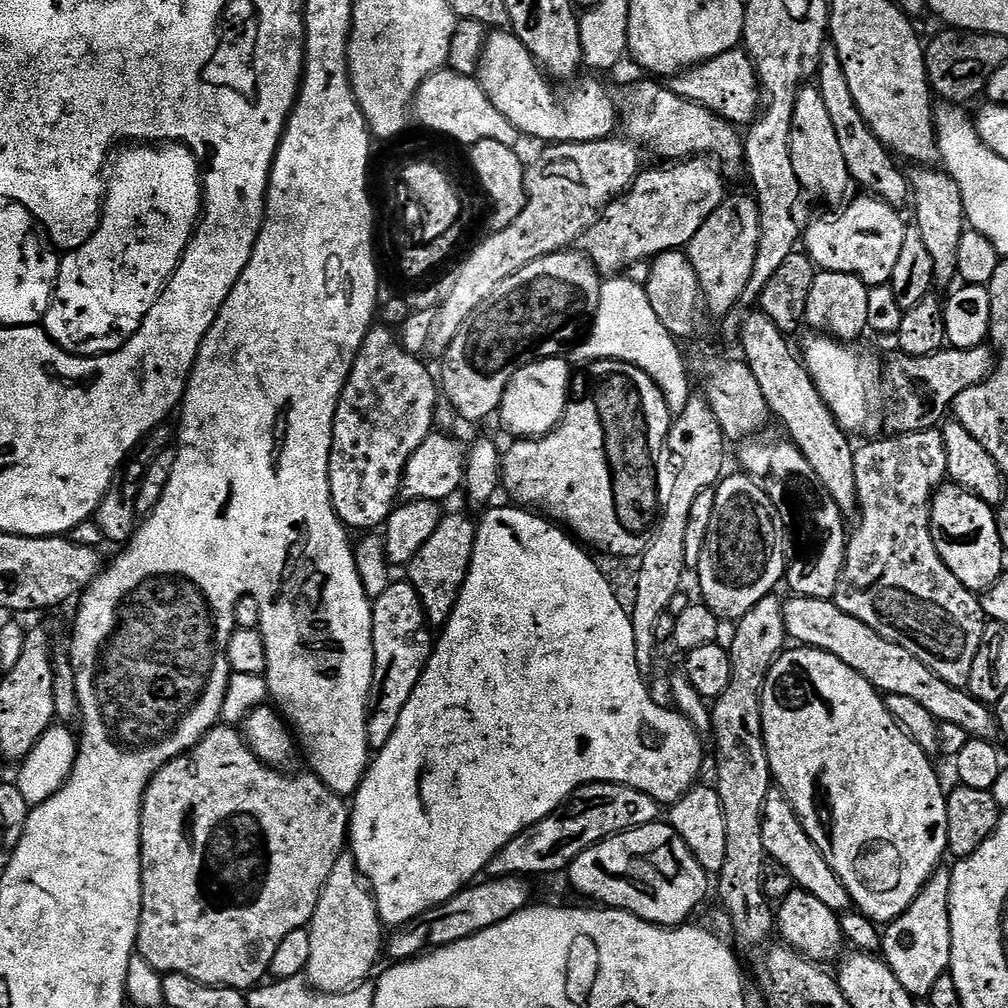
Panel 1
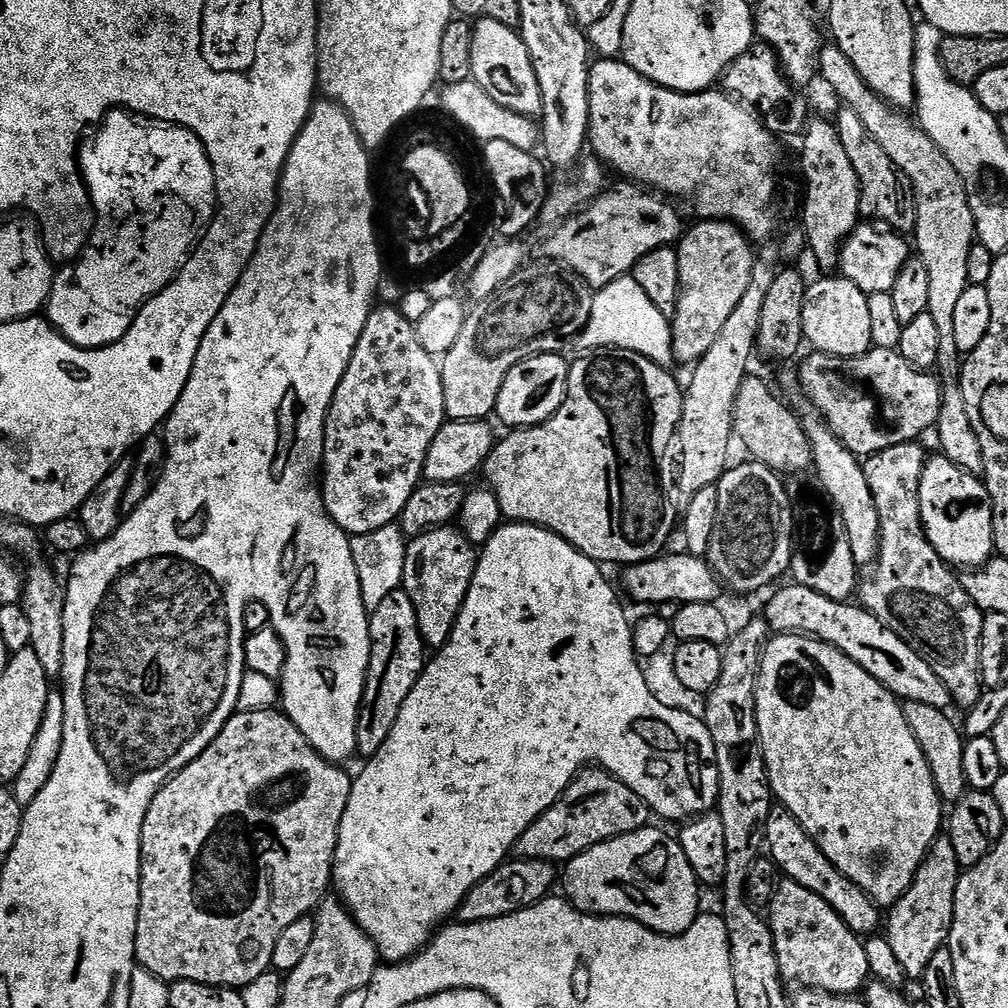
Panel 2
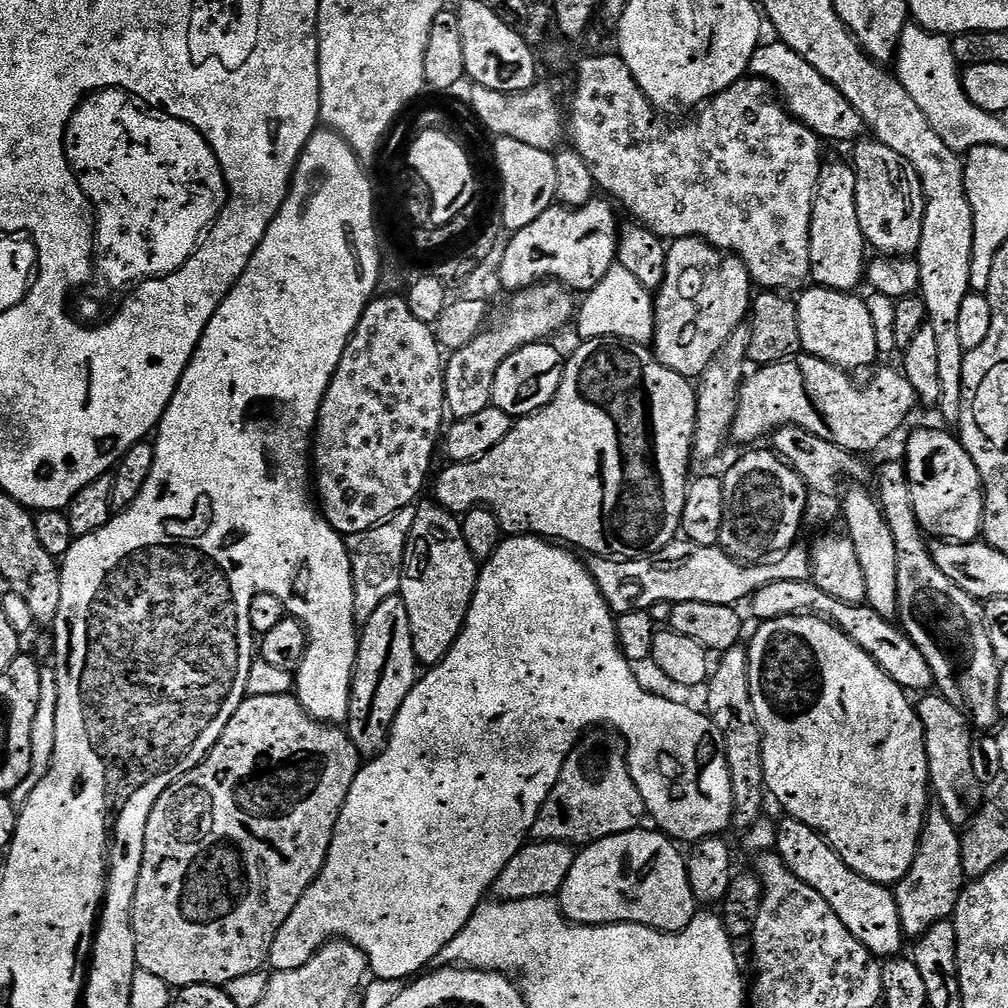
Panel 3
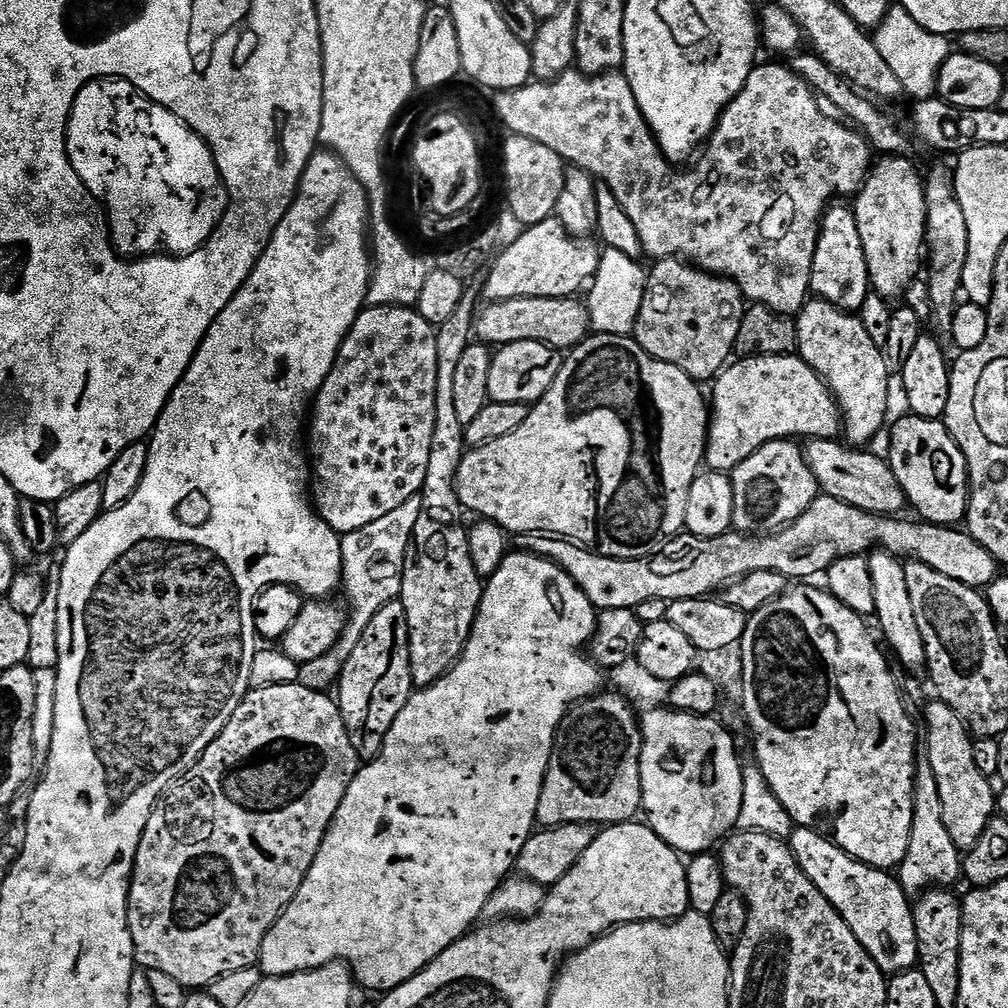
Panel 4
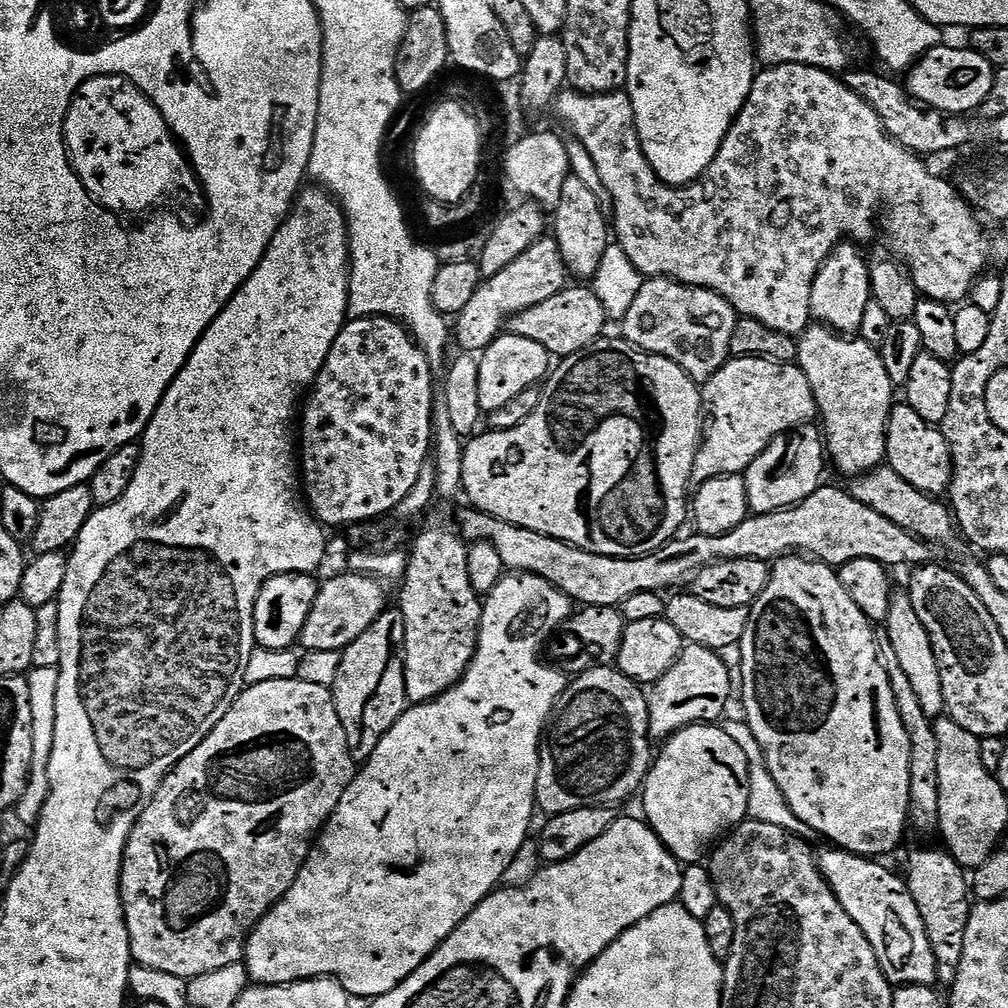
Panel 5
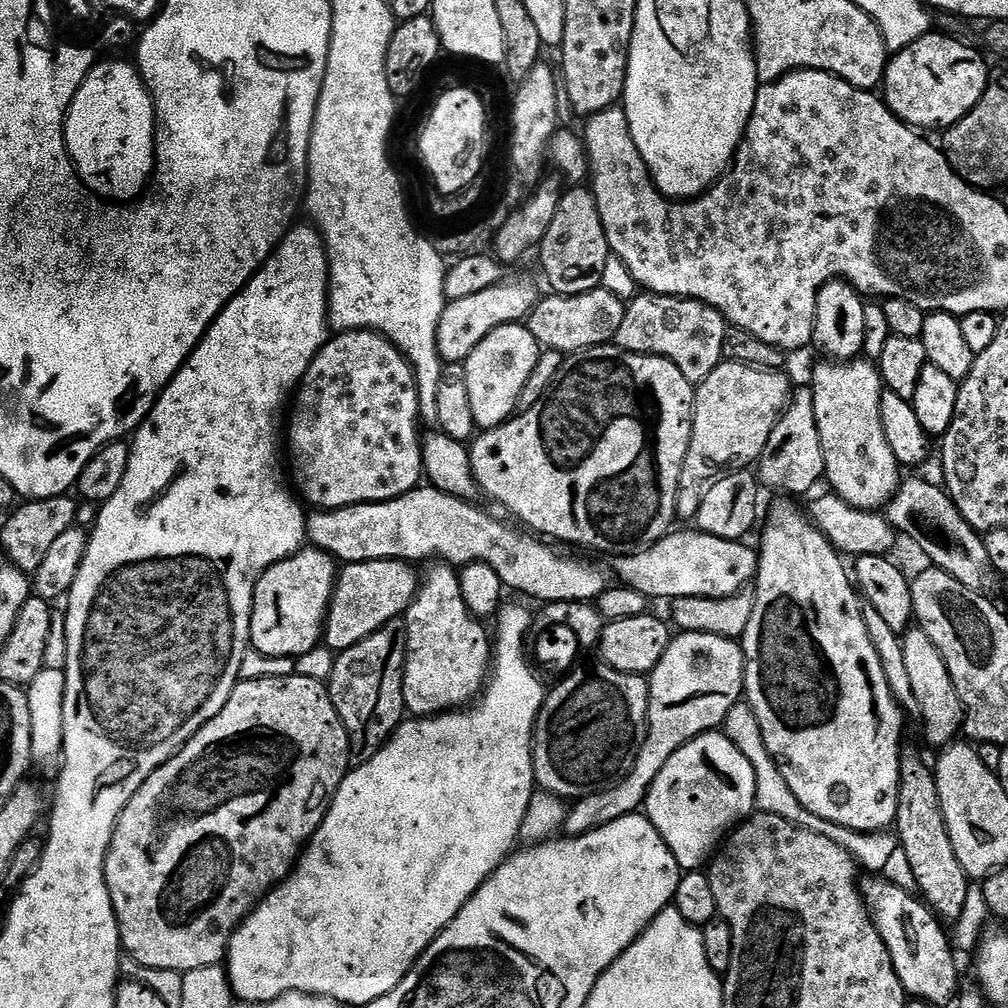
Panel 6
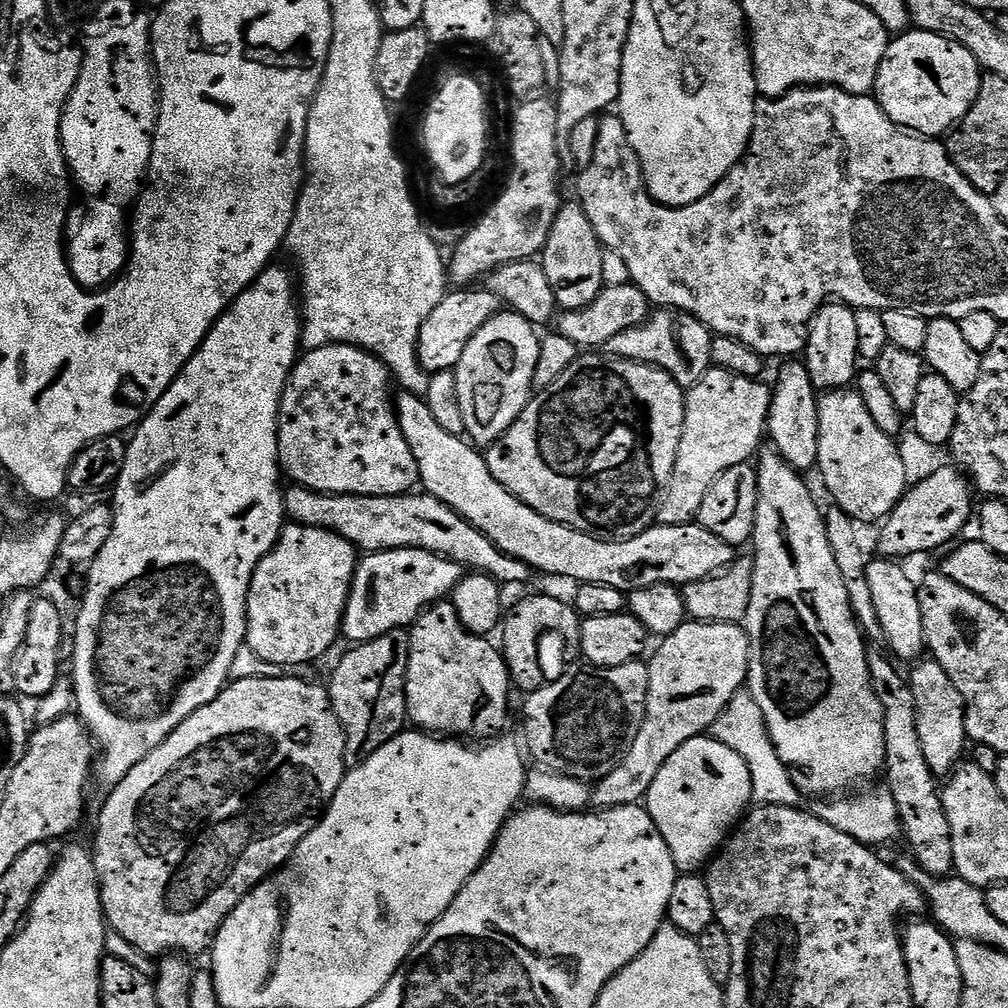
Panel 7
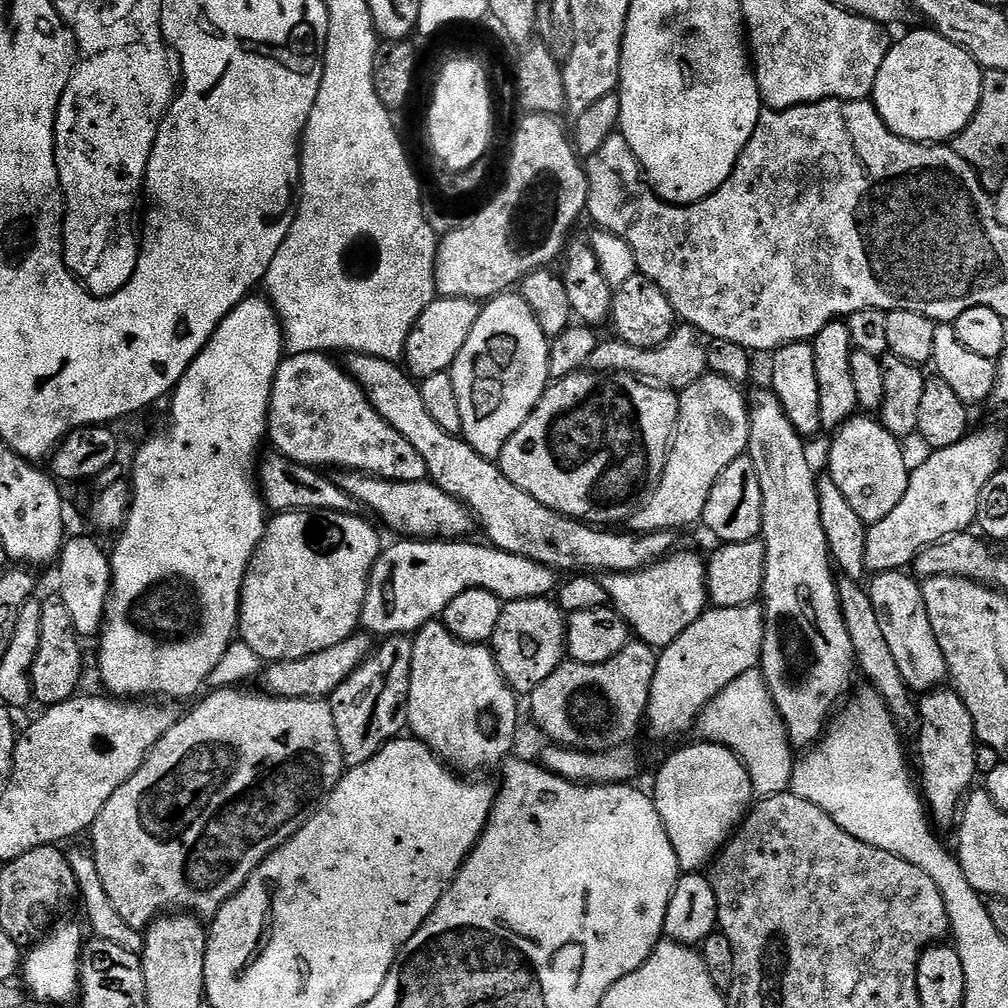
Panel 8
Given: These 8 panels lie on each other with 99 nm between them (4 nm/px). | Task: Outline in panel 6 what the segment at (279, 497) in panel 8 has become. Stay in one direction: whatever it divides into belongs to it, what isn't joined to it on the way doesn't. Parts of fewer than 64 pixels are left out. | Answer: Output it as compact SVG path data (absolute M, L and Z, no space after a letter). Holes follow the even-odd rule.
M417 486L401 496L393 496L387 500L375 500L369 504L355 504L345 508L329 508L312 510L307 513L307 539L311 547L321 548L341 565L352 563L374 562L375 560L402 560L417 562L443 562L449 566L466 564L485 564L498 574L505 589L521 592L532 600L540 600L544 604L558 602L595 602L610 586L610 580L596 564L587 564L584 560L575 560L572 556L563 556L555 552L551 543L529 534L527 531L515 532L508 524L495 520L488 512L479 508L479 503L463 500L457 496L446 494L431 486Z

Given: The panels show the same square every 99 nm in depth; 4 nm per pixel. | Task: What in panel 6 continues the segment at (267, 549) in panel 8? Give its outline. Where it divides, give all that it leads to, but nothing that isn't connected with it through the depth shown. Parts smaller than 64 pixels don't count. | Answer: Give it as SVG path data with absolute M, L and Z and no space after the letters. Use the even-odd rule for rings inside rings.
M311 546L301 548L290 558L266 569L260 575L260 580L254 590L252 618L250 620L251 647L274 658L286 658L287 656L297 658L317 648L324 634L324 622L328 608L332 604L337 575L337 561L321 548Z

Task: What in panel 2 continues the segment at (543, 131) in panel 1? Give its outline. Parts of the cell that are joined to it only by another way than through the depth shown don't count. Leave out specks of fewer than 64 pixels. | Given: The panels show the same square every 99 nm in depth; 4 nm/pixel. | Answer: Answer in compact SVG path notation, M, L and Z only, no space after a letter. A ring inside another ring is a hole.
M476 20L472 30L472 79L498 106L514 110L523 116L539 117L542 110L542 94L538 86L538 74L530 62L523 38L514 28L502 26L502 22Z

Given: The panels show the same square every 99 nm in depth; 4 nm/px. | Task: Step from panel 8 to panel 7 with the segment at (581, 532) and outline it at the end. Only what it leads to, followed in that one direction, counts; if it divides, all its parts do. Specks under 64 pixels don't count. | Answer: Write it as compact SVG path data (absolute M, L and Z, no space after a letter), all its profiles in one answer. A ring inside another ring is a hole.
M401 391L395 397L394 407L406 446L410 446L414 462L418 462L423 491L450 506L450 510L466 518L470 526L482 530L498 550L518 558L529 569L536 571L537 568L548 576L565 576L568 580L576 580L577 585L614 586L619 592L631 594L655 584L696 584L723 572L734 559L733 545L722 542L718 534L710 534L710 530L698 522L678 526L657 523L629 540L601 538L554 522L510 494L510 490L490 474L485 453L479 447L473 446L464 436L442 430L423 396Z

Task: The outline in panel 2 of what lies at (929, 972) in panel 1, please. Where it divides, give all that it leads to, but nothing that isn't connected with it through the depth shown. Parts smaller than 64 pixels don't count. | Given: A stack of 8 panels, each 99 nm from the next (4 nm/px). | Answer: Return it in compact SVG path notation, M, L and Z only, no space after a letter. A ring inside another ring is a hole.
M947 835L937 836L922 866L918 866L914 882L906 894L902 894L902 898L887 909L886 939L909 981L919 981L924 977L926 966L930 966L930 958L934 958L934 954L938 954L938 950L948 943L954 922L954 894L961 871L958 857L954 854L954 842L950 842Z

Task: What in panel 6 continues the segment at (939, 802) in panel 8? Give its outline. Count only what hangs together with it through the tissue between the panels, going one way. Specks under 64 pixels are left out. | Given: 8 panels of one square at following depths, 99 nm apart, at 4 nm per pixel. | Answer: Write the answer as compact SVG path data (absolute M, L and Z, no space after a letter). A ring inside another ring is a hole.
M918 626L909 627L903 633L900 653L902 663L906 665L906 675L910 678L914 708L920 711L920 720L924 723L924 740L933 744L936 750L943 749L961 735L964 722L964 708L954 690L950 672L946 670L946 662L942 654L938 654L938 646L934 646L934 642L930 642L928 635Z

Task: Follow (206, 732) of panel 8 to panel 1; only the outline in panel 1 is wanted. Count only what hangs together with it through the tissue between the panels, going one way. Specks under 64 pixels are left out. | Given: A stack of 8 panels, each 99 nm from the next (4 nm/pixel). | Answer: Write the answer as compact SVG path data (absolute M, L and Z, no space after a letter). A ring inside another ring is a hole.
M223 722L211 728L190 751L175 756L166 766L162 766L162 770L154 774L148 789L144 791L144 801L140 807L142 918L138 926L136 951L142 958L146 958L146 962L150 962L150 966L154 966L156 972L186 974L186 978L194 978L203 984L213 984L216 988L251 990L269 975L271 959L286 934L299 928L307 929L312 923L312 915L326 886L326 878L330 878L334 862L338 862L338 858L346 852L350 808L345 797L330 790L330 786L323 784L316 776L283 776L284 774L283 771L268 767L252 753L239 727Z

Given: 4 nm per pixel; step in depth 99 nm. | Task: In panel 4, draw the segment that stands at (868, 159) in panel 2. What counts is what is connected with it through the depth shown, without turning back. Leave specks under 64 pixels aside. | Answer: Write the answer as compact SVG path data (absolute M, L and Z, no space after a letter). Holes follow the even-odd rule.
M888 154L873 163L864 185L854 197L854 211L858 222L858 234L862 238L862 250L866 254L866 270L871 291L889 302L903 297L920 273L920 263L926 260L926 214L925 181L920 180L916 168L900 154Z

